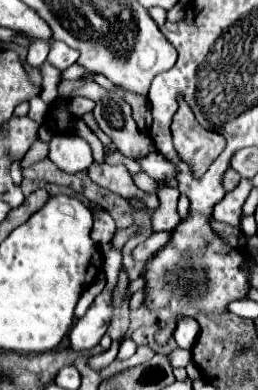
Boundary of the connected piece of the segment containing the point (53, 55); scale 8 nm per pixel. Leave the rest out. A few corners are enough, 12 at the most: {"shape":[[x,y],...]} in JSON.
{"shape":[[52,42],[47,61],[60,70],[73,65],[79,52]]}

